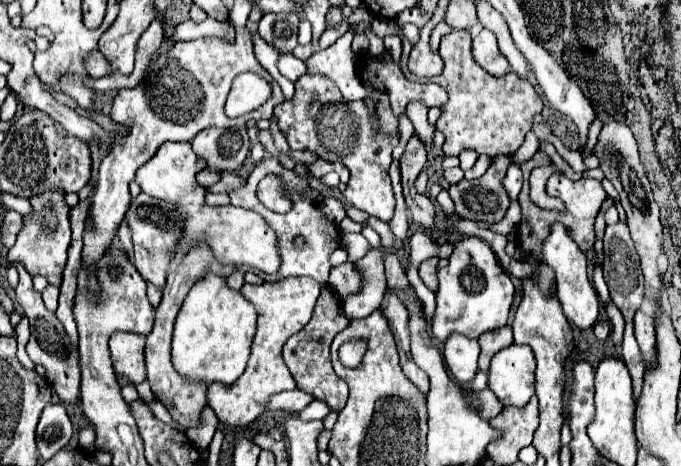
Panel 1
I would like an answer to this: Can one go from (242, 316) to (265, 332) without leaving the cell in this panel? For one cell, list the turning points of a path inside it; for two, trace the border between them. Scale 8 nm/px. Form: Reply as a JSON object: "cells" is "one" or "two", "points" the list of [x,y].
{"cells":"two","points":[[208,385],[211,385],[213,382],[231,385],[246,370],[251,345],[256,333],[257,311],[240,291]]}

